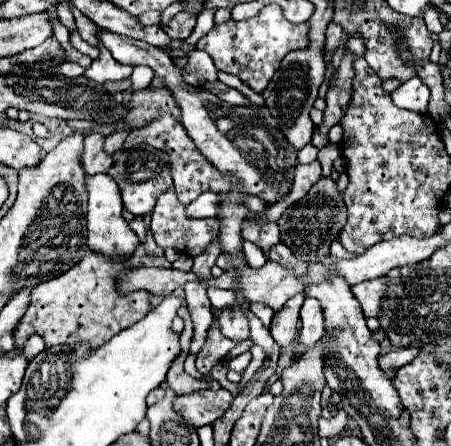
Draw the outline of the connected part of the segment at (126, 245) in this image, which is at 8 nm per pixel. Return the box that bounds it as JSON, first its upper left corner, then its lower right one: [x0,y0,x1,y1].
[85,174,139,258]

